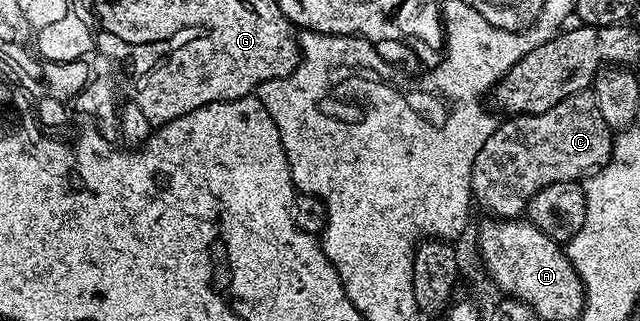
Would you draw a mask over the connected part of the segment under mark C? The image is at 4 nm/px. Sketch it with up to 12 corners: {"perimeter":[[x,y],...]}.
{"perimeter":[[590,92],[508,116],[472,165],[472,193],[516,220],[542,188],[612,157]]}

